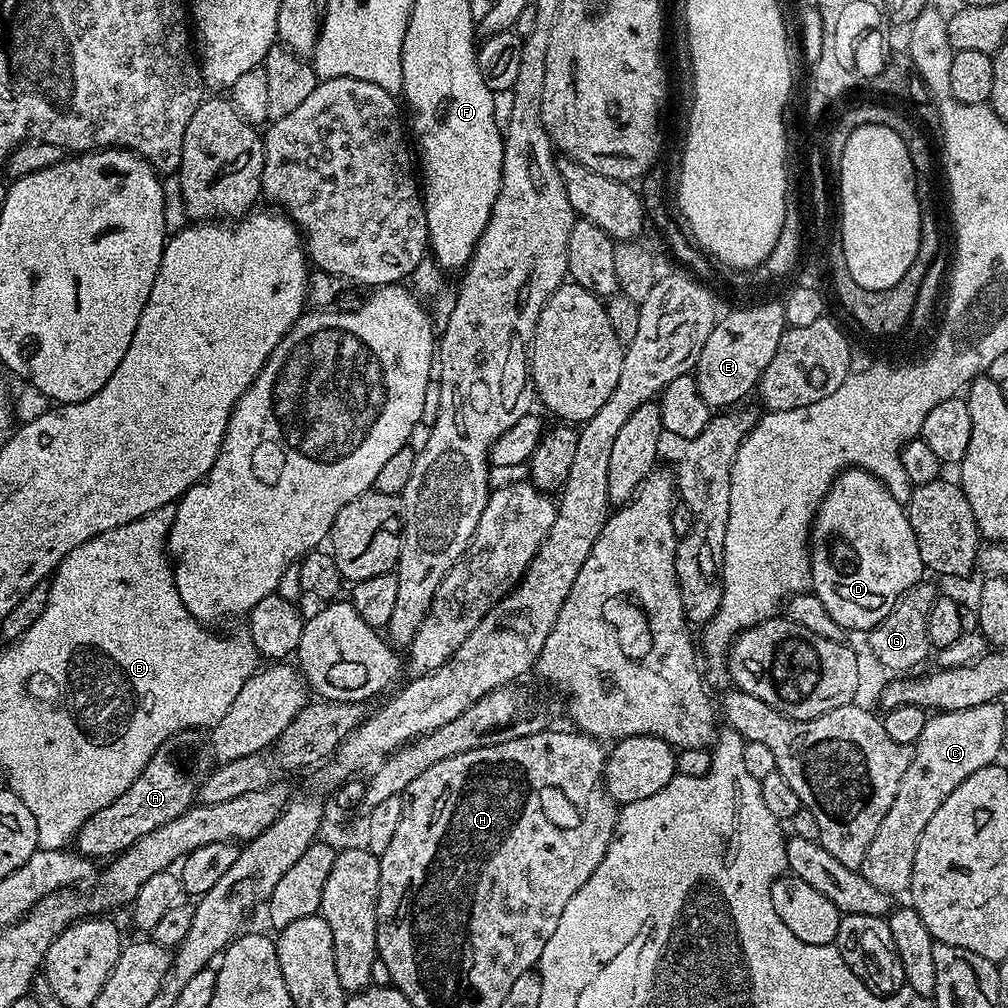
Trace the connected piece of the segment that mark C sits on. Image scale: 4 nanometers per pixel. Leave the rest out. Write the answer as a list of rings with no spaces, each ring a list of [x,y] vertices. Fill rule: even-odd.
[[[993,702],[982,706],[970,706],[966,710],[936,712],[929,715],[926,730],[916,739],[912,748],[912,761],[902,774],[894,806],[886,810],[870,850],[859,868],[861,874],[878,890],[889,894],[907,893],[912,887],[914,874],[914,850],[918,850],[918,838],[926,830],[926,822],[934,818],[934,810],[970,778],[976,770],[997,763],[1004,744],[1003,703]]]

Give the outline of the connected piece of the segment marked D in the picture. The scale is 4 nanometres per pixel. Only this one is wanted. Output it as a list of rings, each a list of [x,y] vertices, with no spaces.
[[[849,468],[836,477],[812,520],[810,588],[821,600],[830,618],[849,633],[864,634],[878,626],[878,622],[894,610],[898,601],[921,583],[923,576],[920,575],[925,575],[924,559],[916,541],[916,528],[908,521],[904,507],[873,472],[867,472],[865,468]]]

